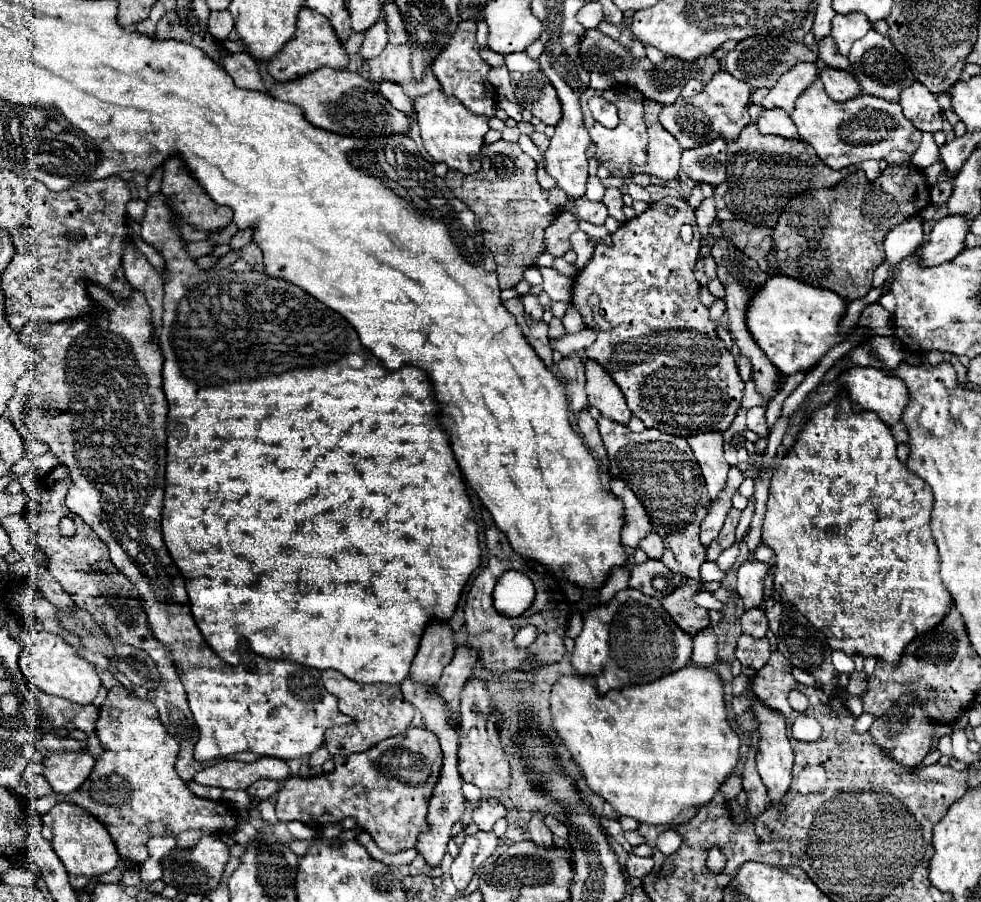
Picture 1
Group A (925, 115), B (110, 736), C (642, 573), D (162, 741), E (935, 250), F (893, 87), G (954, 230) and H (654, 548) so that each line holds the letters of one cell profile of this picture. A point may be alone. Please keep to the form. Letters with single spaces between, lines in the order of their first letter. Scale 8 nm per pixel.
A
B D
C
E G
F
H

